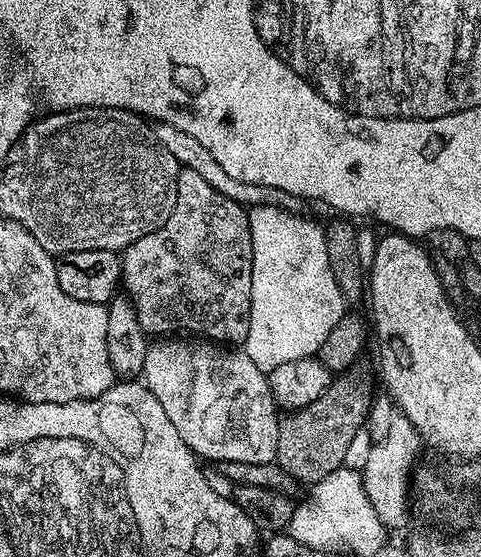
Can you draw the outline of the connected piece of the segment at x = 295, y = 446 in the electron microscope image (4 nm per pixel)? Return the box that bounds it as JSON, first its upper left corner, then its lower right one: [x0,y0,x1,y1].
[275,379,371,486]

